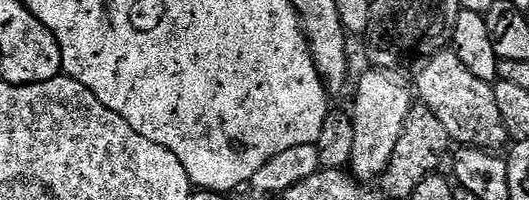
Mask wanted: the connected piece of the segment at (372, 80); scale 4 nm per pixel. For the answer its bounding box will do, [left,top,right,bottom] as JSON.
[349,68,413,184]

